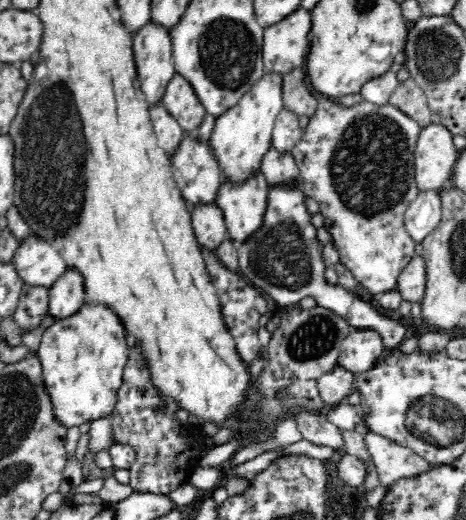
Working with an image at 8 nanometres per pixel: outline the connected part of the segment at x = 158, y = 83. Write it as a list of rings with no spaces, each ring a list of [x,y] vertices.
[[[151,18],[136,32],[133,45],[140,89],[146,93],[151,106],[162,98],[165,84],[177,72],[173,61],[171,30],[162,24],[155,24]]]

